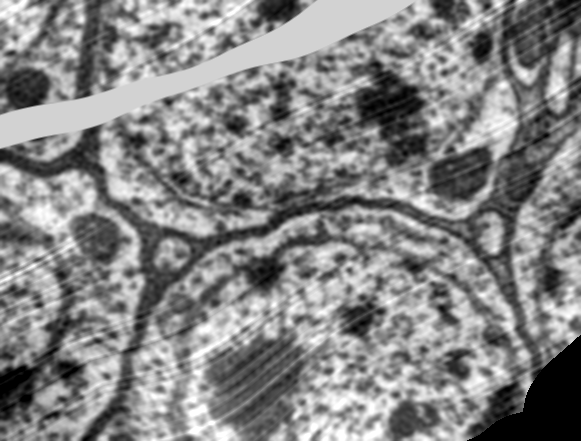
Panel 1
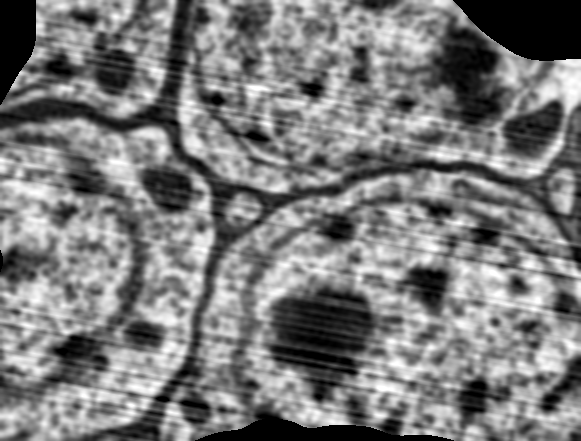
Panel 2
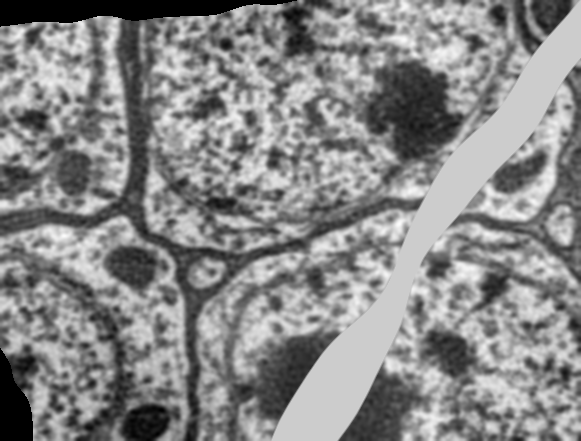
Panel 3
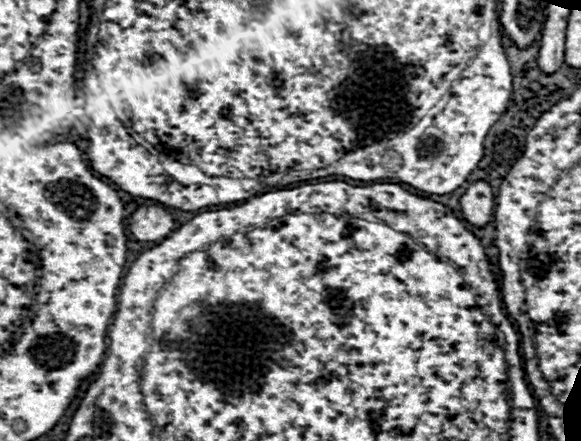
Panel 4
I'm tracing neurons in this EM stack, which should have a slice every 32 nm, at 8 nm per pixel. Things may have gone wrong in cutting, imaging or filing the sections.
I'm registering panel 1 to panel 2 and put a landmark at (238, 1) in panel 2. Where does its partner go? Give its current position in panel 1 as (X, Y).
(149, 21)

